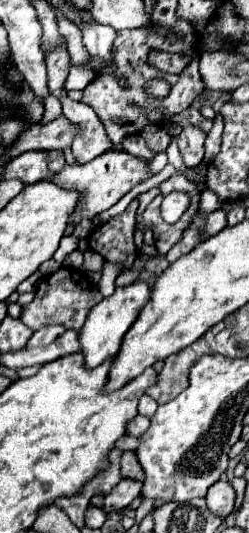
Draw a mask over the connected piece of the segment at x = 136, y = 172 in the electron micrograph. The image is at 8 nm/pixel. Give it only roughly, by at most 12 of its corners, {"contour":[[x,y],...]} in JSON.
{"contour":[[108,150],[54,182],[86,194],[82,218],[150,178],[148,160]]}

